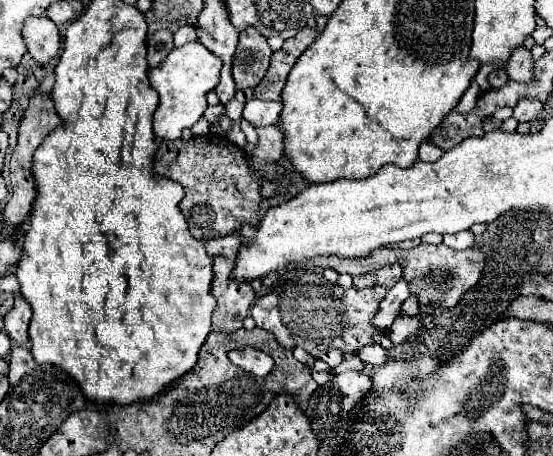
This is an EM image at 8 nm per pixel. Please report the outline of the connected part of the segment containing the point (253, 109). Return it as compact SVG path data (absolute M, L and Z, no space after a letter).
M250 99L244 107L242 117L252 125L252 127L266 127L266 125L276 125L280 119L282 103L278 101L260 101L260 99Z

